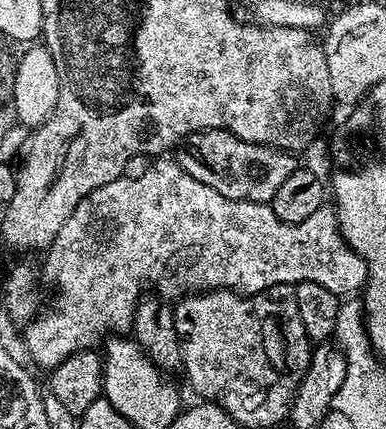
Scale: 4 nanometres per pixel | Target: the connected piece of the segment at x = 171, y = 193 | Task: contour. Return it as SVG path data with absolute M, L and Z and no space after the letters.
M157 160L154 162L157 163L150 170L143 171L138 178L122 176L116 178L111 184L87 195L71 217L65 221L59 236L49 247L47 251L49 259L46 260L45 266L50 284L57 289L57 311L46 322L34 321L28 327L30 330L25 334L25 346L29 349L30 356L39 365L54 368L63 364L72 354L78 354L80 350L92 350L100 347L101 337L104 334L125 334L128 330L130 333L135 326L137 306L146 297L147 292L156 292L165 300L181 300L190 294L211 290L227 290L242 296L252 296L266 293L274 288L293 288L298 282L323 284L323 288L327 288L327 292L338 296L353 296L364 291L365 284L369 281L369 268L365 261L345 242L345 237L341 235L341 226L337 223L337 211L332 205L321 206L319 212L315 212L315 216L309 216L307 220L302 222L284 222L279 220L279 216L275 216L272 205L263 202L240 202L239 200L231 200L227 196L219 196L219 192L215 192L215 188L207 188L207 184L199 184L199 180L195 180L195 176L183 172L183 168L176 160Z

